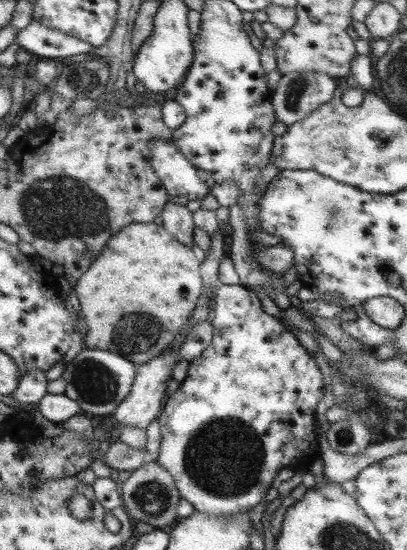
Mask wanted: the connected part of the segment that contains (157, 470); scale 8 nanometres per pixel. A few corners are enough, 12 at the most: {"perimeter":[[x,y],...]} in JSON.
{"perimeter":[[147,460],[119,484],[132,521],[160,529],[178,519],[169,473]]}

